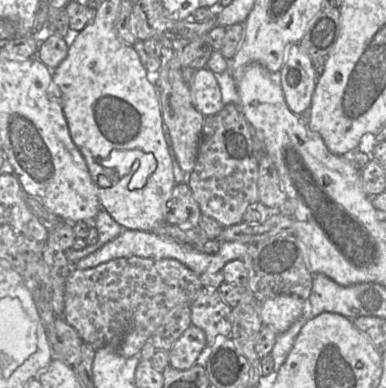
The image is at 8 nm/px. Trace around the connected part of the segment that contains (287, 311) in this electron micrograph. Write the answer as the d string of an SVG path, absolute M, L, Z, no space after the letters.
M291 295L275 296L262 301L260 310L263 325L272 328L279 336L286 332L294 322L302 317L304 314L304 300Z

